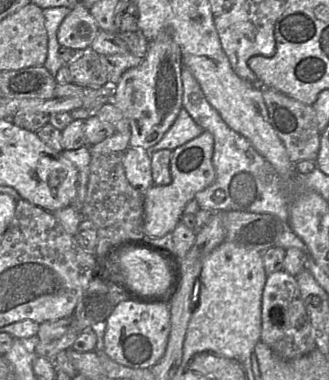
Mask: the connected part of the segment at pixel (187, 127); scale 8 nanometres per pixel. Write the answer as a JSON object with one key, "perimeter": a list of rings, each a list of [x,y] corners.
{"perimeter":[[[181,109],[172,126],[167,130],[162,139],[146,151],[151,156],[158,150],[173,151],[177,147],[187,143],[201,135],[204,130],[195,123],[186,110]]]}

